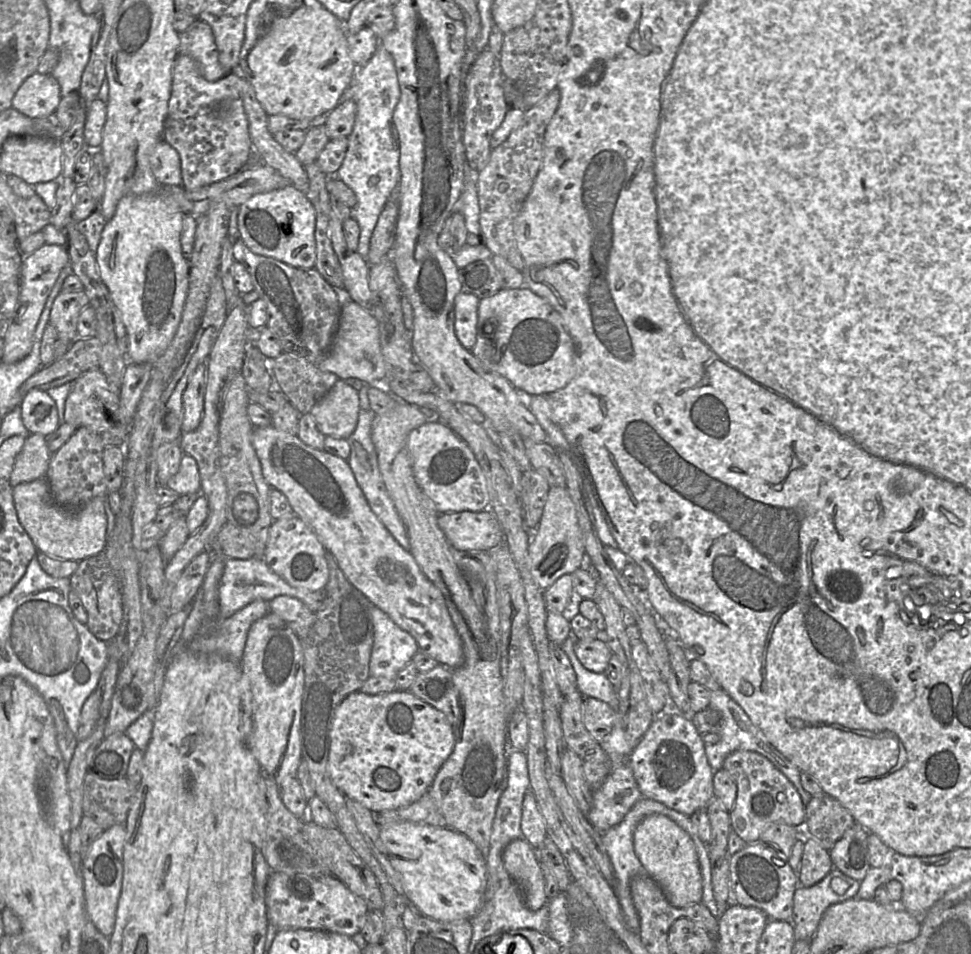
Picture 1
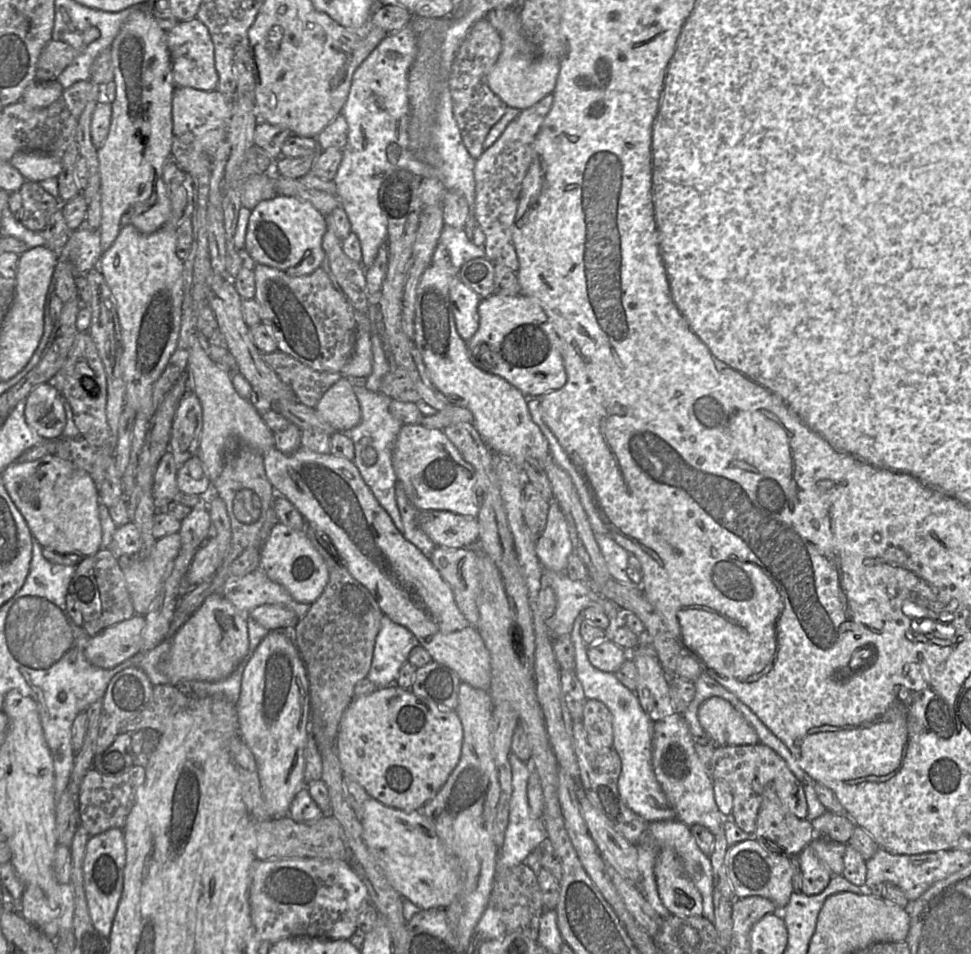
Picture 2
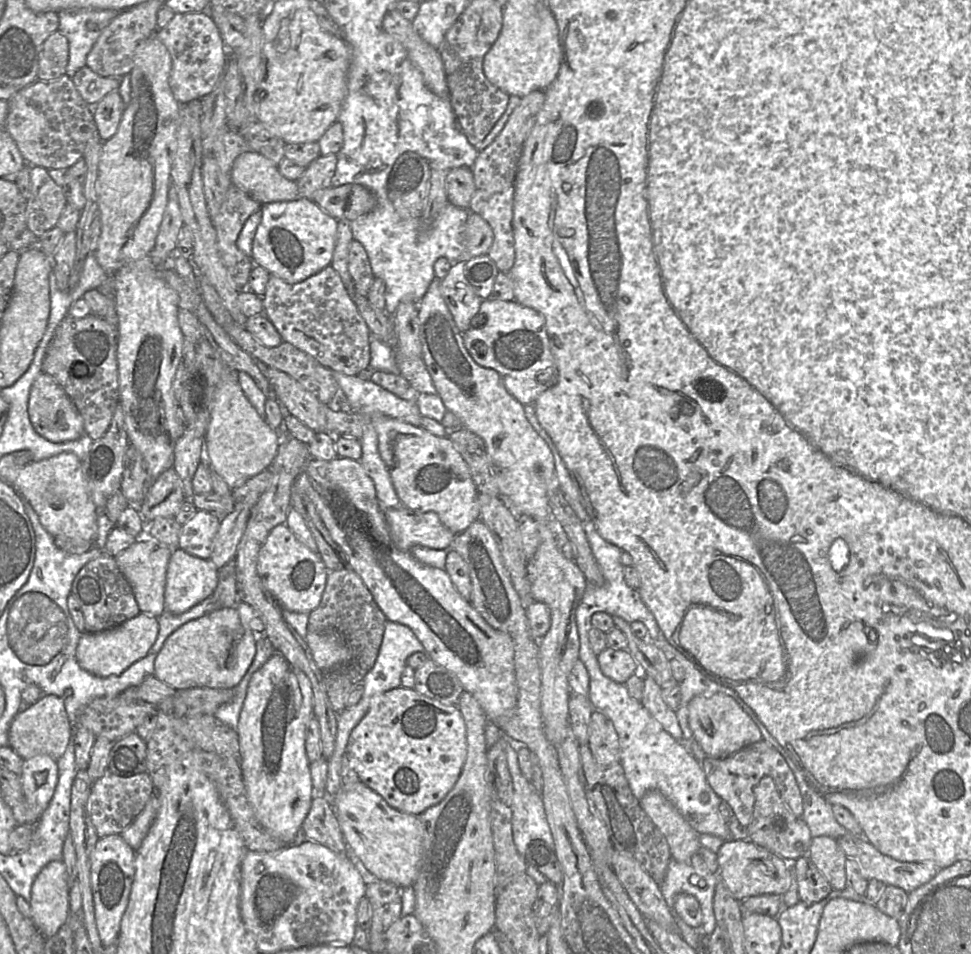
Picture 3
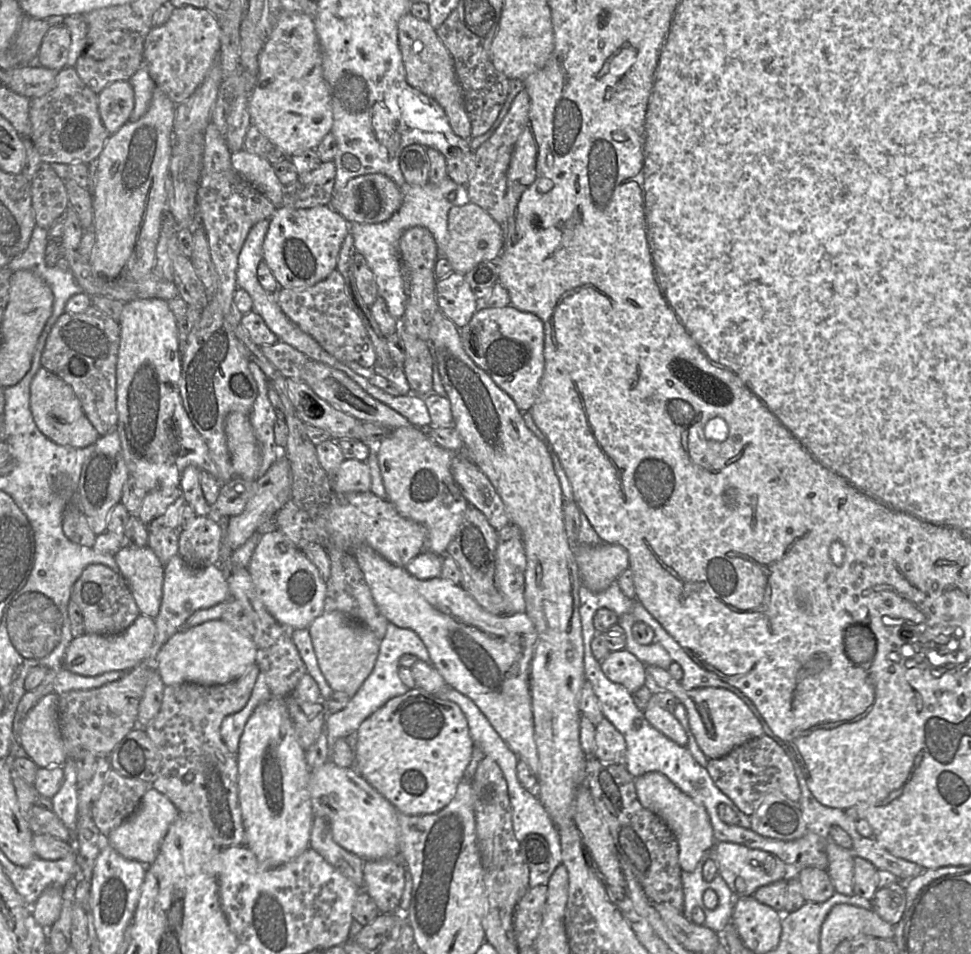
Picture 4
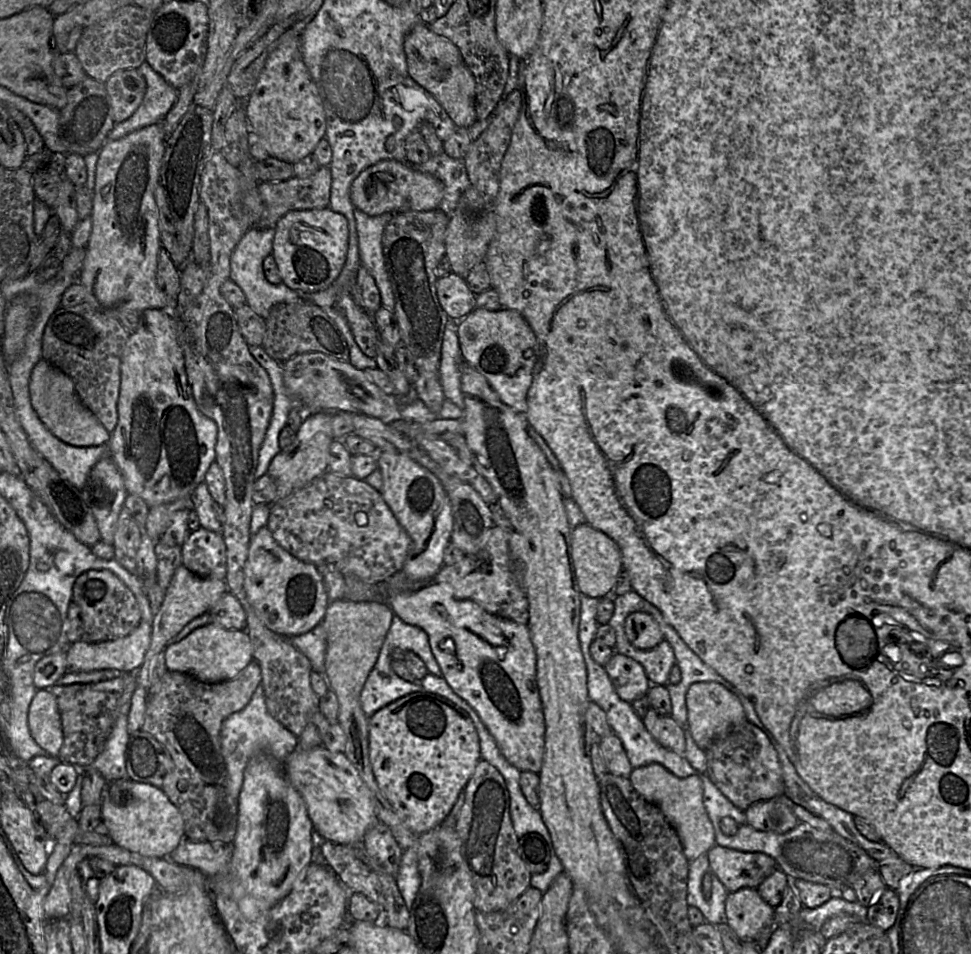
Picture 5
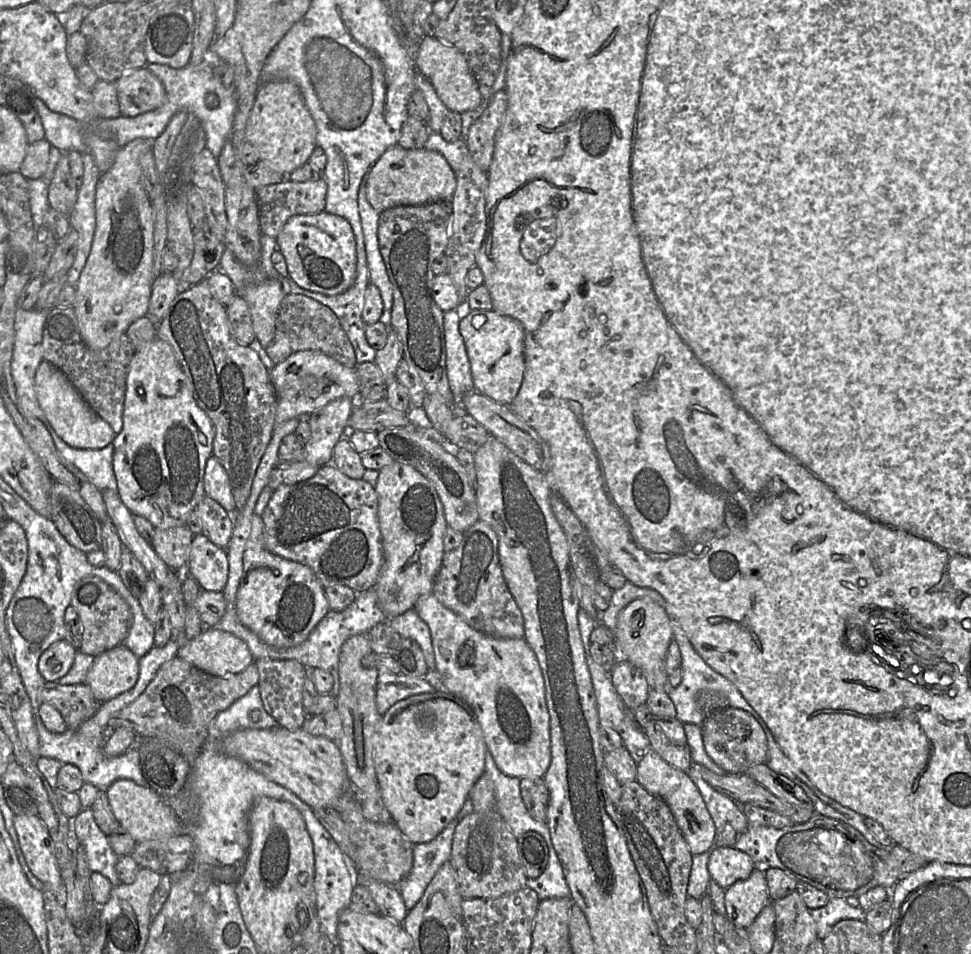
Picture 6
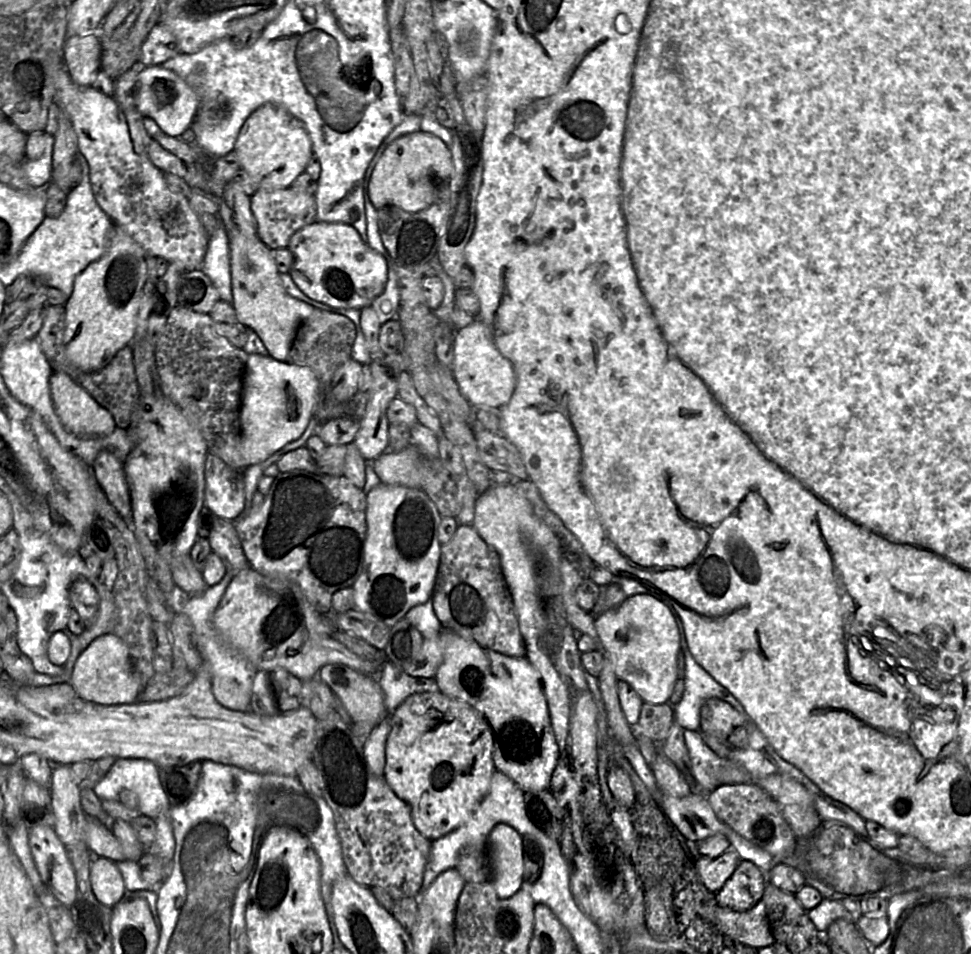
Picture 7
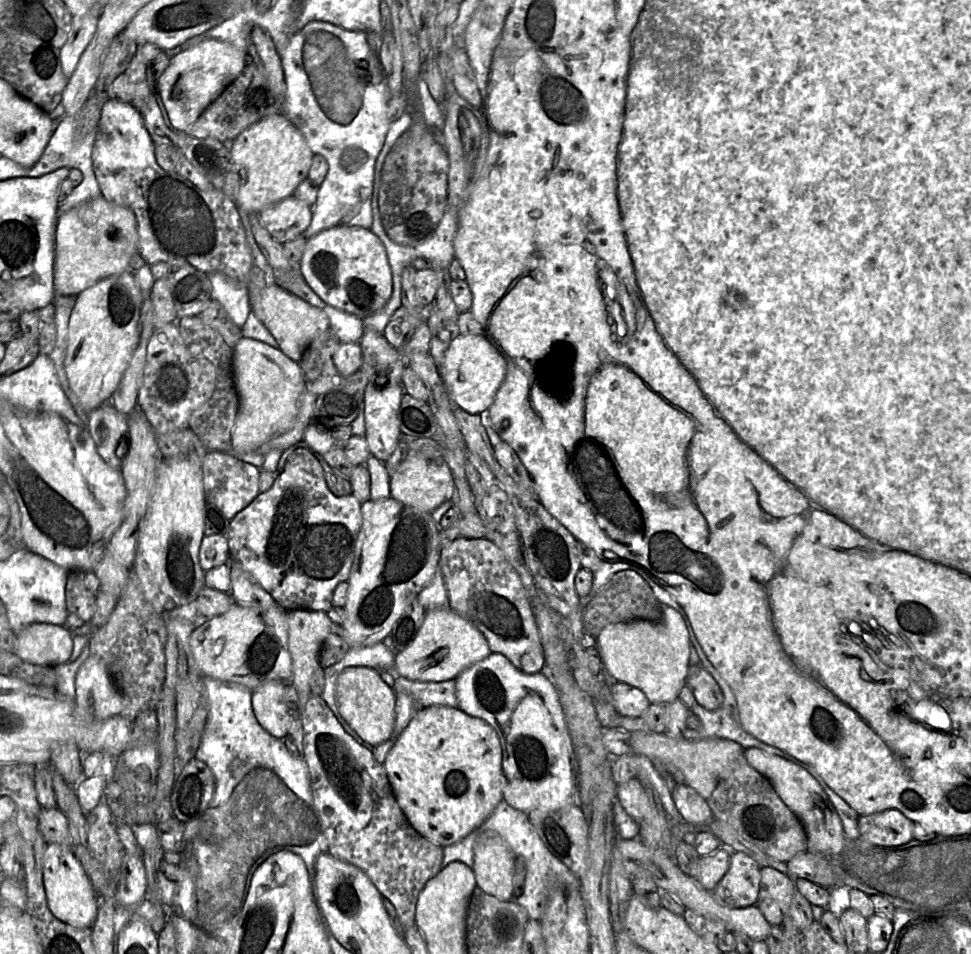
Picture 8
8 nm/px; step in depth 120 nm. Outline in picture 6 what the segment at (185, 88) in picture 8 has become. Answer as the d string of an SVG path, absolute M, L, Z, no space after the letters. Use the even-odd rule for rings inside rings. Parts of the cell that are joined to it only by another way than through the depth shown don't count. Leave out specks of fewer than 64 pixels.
M144 66L115 81L120 113L135 117L161 107L166 99L162 82Z

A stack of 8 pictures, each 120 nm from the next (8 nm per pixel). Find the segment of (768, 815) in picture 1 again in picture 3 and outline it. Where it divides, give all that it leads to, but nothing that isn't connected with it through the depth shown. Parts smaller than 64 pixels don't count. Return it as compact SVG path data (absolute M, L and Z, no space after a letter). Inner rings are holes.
M762 740L746 746L735 754L722 759L706 758L702 762L706 778L718 796L732 808L738 821L745 827L752 822L755 794L754 789L765 777L771 777L787 808L797 817L802 817L803 801L796 778L785 758L770 744Z

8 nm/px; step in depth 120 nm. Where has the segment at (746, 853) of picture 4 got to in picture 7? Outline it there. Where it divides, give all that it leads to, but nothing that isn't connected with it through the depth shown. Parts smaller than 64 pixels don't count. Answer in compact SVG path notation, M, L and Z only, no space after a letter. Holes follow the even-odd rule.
M730 849L719 856L701 855L696 861L696 870L713 892L718 892L732 876L741 857L735 849Z

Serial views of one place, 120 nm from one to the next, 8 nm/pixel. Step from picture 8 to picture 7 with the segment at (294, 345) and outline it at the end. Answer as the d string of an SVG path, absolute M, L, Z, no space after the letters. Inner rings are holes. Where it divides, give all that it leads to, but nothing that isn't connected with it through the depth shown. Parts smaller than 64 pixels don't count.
M219 200L219 215L228 237L232 305L237 318L258 334L269 356L279 361L289 361L289 352L297 329L317 308L291 296L285 290L272 249L258 235L247 238L233 220L231 209L223 200Z

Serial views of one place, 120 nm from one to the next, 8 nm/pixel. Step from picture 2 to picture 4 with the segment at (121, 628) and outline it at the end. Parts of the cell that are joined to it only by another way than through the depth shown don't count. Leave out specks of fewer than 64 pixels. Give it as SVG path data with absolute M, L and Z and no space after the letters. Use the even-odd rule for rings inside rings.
M140 614L123 632L112 635L86 634L73 638L66 649L64 668L82 676L98 676L110 671L129 671L144 662L153 645L156 625L153 618Z

